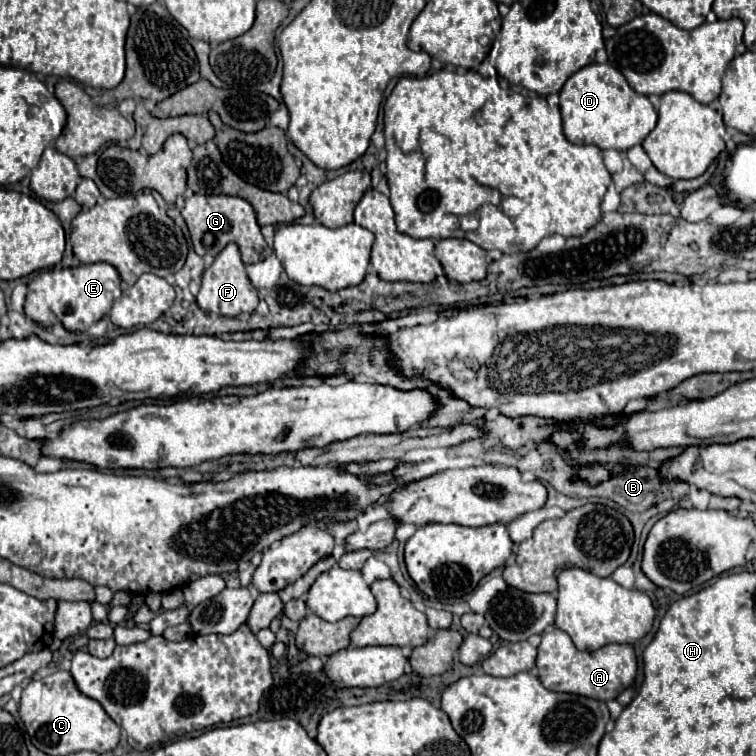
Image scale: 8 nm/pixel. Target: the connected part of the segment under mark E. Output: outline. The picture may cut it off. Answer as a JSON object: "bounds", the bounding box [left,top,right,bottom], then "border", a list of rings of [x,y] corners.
{"bounds":[24,262,122,331],"border":[[[96,262],[74,268],[52,268],[37,273],[28,284],[28,294],[24,303],[25,315],[38,322],[38,307],[47,305],[59,320],[59,315],[71,306],[71,331],[86,331],[86,328],[104,318],[114,300],[122,294],[120,276],[114,266]]]}

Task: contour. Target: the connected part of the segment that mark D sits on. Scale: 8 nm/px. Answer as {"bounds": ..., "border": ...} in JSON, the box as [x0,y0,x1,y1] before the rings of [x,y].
{"bounds":[560,62,656,150],"border":[[[592,62],[572,74],[560,90],[560,112],[564,134],[572,144],[594,144],[602,150],[628,150],[654,130],[656,110],[648,96],[636,94],[626,78],[610,64]]]}

